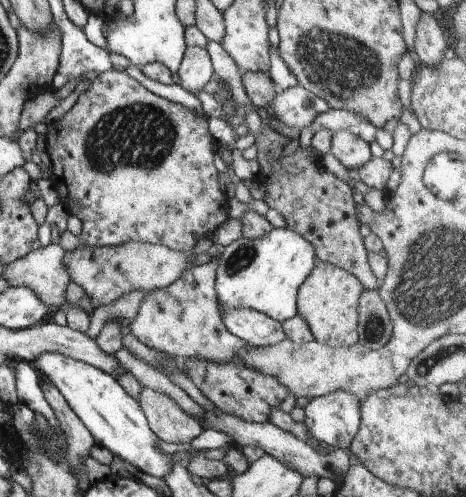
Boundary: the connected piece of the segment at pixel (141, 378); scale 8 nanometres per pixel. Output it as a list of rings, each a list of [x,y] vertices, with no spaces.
[[[124,347],[117,350],[113,356],[124,372],[131,375],[140,387],[166,394],[180,406],[183,412],[203,422],[203,409],[195,404],[180,388],[172,384],[165,374],[141,362]]]

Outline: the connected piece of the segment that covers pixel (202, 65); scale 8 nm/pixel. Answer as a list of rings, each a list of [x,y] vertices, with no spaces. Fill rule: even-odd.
[[[186,47],[174,77],[176,84],[195,95],[212,78],[213,68],[206,48]]]

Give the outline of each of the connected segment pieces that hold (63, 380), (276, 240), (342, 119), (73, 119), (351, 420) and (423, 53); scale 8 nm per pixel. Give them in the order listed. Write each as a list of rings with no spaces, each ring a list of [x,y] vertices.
[[[45,352],[30,364],[37,374],[43,374],[53,384],[69,409],[79,418],[94,442],[108,450],[112,456],[134,467],[139,472],[163,480],[173,464],[185,465],[192,456],[190,451],[162,453],[157,442],[159,438],[147,427],[139,404],[128,396],[115,379],[99,368],[82,361],[61,356],[57,352]]]
[[[270,228],[261,238],[240,237],[221,248],[216,266],[214,292],[223,310],[249,308],[276,322],[296,312],[296,293],[317,263],[309,240],[291,228]]]
[[[330,109],[328,112],[319,114],[307,127],[310,127],[313,132],[322,129],[328,129],[331,132],[347,130],[364,142],[369,143],[375,140],[376,127],[361,118],[359,114],[349,110]]]
[[[107,70],[99,73],[85,92],[81,92],[71,106],[69,112],[63,114],[59,120],[52,121],[46,125],[44,134],[45,152],[49,155],[49,179],[57,192],[59,203],[68,215],[79,218],[80,233],[78,240],[85,246],[117,246],[125,242],[148,243],[151,245],[162,245],[172,250],[190,250],[201,238],[210,236],[215,228],[218,228],[228,219],[228,208],[225,194],[219,190],[218,172],[213,165],[213,154],[216,151],[216,143],[209,135],[207,122],[203,116],[195,116],[187,108],[173,102],[168,102],[159,96],[155,96],[137,82],[130,78],[125,71],[117,72]]]
[[[333,390],[311,399],[304,412],[302,422],[309,442],[319,441],[335,449],[348,449],[357,432],[356,401],[353,394],[345,390]]]
[[[423,12],[419,14],[413,42],[419,64],[427,68],[435,68],[437,62],[444,58],[444,50],[450,46],[446,33],[440,27],[438,15]]]

